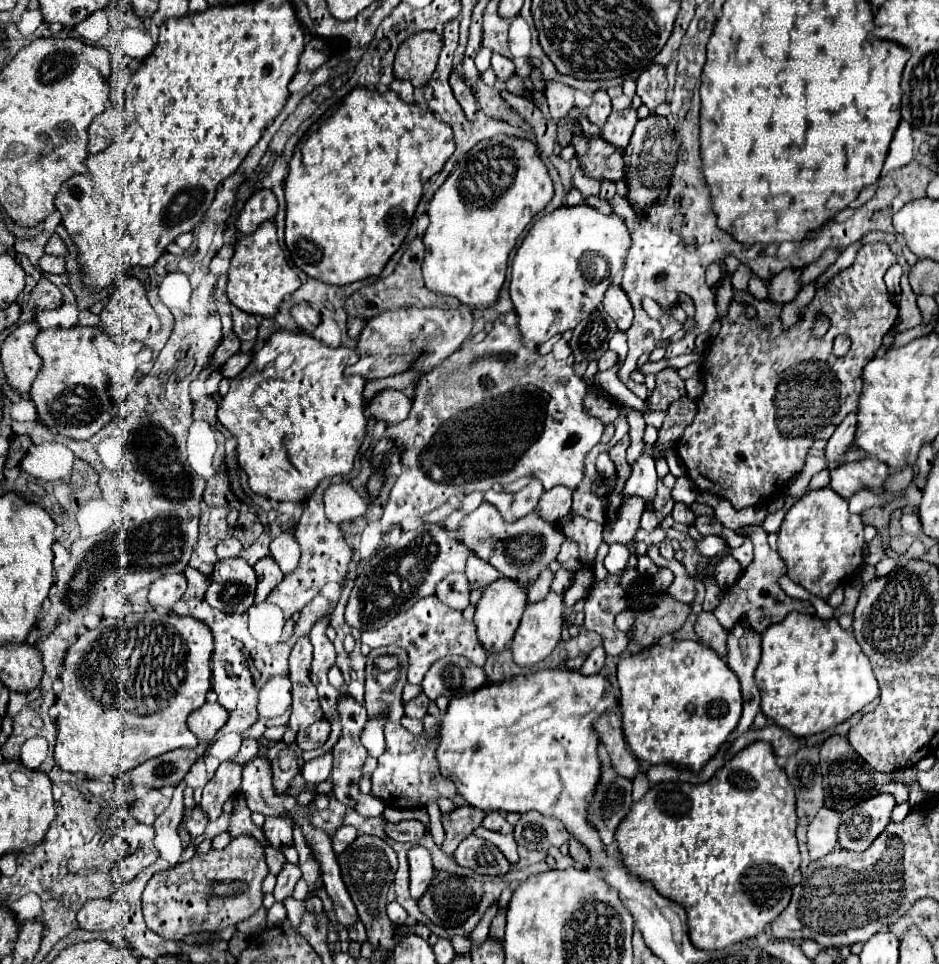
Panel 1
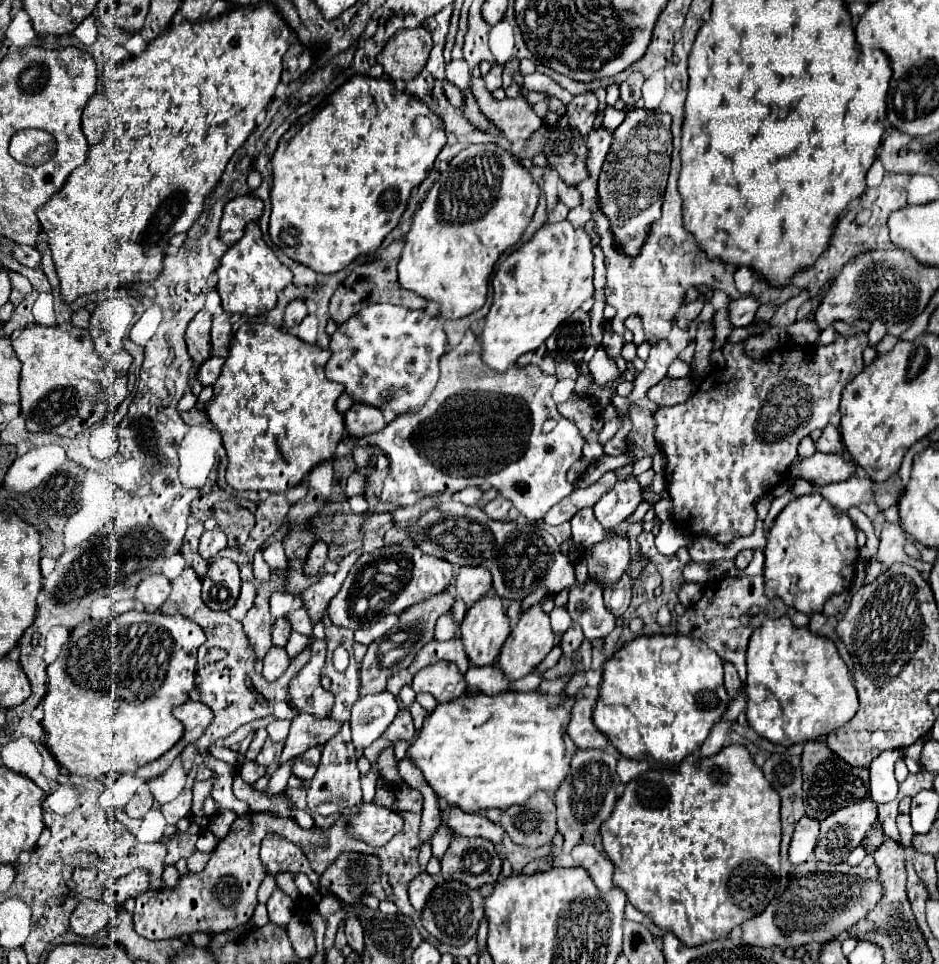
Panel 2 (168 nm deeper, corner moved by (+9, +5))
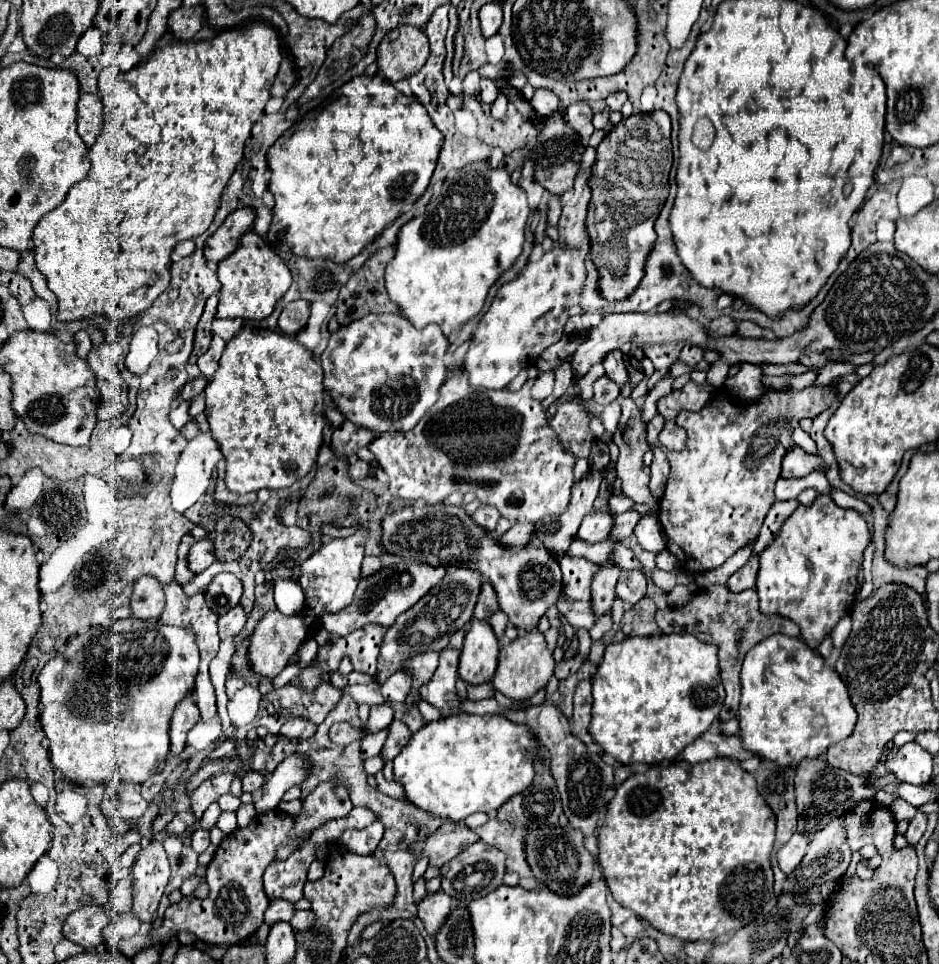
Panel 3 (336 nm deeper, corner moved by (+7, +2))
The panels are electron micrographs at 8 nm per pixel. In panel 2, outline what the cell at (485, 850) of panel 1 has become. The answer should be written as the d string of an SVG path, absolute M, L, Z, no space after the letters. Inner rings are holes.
M457 836L441 856L441 872L449 880L461 880L471 888L479 888L487 882L497 882L501 858L493 842Z

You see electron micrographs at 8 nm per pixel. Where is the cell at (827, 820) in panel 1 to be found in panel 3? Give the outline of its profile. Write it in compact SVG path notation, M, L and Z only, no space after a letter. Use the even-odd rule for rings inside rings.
M795 833L777 853L777 861L779 861L779 867L785 875L789 875L799 863L801 859L805 857L805 851L807 851L807 837L801 835L801 833Z

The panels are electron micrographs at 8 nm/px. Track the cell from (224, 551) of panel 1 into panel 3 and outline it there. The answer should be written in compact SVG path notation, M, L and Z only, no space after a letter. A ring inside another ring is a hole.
M203 539L203 541L197 541L193 547L191 547L191 553L187 555L187 563L189 563L189 569L193 573L201 573L203 569L207 569L213 561L215 561L215 547L213 547L213 541L211 539Z

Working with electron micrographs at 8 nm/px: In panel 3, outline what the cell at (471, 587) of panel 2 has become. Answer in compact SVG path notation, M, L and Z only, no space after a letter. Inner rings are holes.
M483 581L481 595L479 595L479 601L477 601L477 605L475 605L473 619L485 621L485 619L487 619L489 615L493 615L497 609L499 609L499 601L495 599L495 589L491 587L489 581Z

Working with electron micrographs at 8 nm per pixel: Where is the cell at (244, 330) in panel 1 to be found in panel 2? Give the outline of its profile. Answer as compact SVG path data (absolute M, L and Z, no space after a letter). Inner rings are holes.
M221 312L221 314L217 314L215 318L213 318L213 332L211 332L211 336L213 336L213 350L217 352L223 344L227 344L227 340L229 340L229 336L233 334L233 324L231 324L231 314L229 312Z

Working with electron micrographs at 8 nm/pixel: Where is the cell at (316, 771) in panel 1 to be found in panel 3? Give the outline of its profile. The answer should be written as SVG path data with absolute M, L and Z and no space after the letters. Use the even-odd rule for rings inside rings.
M291 755L283 763L279 763L277 769L273 771L273 775L263 785L263 797L259 801L255 801L257 813L275 809L279 805L283 793L289 787L303 783L307 773L309 773L309 759L305 755Z

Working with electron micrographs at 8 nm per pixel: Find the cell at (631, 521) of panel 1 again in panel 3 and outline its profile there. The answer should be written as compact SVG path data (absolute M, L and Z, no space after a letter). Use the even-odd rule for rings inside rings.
M607 563L603 565L593 579L591 585L591 609L595 611L595 617L605 615L607 611L611 611L611 605L615 601L615 583L619 577L619 567Z

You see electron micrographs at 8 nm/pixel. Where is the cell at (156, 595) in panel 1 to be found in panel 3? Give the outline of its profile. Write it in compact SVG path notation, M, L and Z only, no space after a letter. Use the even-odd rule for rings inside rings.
M141 575L135 581L135 589L131 595L131 613L137 619L157 619L165 607L165 593L157 579L149 575Z

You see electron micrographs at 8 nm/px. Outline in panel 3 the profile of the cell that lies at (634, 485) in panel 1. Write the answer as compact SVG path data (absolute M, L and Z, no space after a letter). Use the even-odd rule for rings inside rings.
M607 507L601 511L593 511L587 515L587 519L583 519L577 537L587 543L601 543L607 539L611 525L613 525L613 519L611 519Z

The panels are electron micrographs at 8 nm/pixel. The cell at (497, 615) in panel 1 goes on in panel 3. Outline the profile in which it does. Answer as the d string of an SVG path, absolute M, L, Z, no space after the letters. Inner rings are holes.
M473 621L461 649L459 677L469 685L489 683L497 669L499 643L487 621Z

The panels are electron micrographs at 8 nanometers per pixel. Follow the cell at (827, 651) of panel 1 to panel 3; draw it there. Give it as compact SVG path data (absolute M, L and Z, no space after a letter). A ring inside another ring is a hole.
M771 635L757 643L743 661L737 719L745 751L789 767L801 759L821 757L829 745L847 739L857 713L845 683L831 667L825 667L819 653L811 651L799 637Z

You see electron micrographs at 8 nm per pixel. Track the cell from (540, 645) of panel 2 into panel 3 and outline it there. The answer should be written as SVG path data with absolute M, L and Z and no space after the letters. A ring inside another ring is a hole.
M533 629L533 631L527 631L525 637L517 637L509 645L501 647L499 665L493 677L493 687L509 699L531 699L539 689L547 687L553 675L553 667L555 667L555 661L551 651L547 651L543 633L539 629Z

